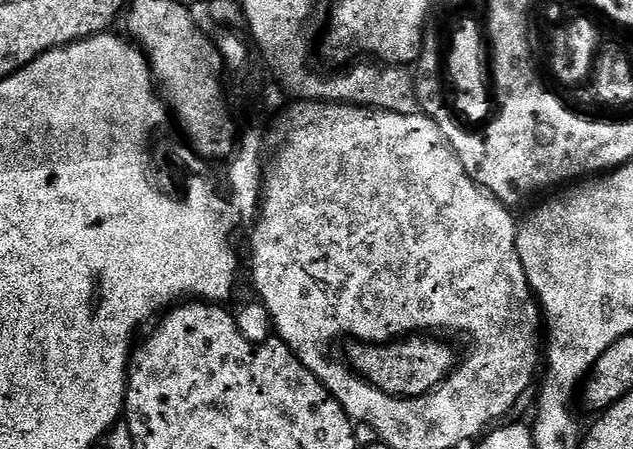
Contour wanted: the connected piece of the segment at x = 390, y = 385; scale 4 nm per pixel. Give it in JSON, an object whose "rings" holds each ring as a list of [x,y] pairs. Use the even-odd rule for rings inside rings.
{"rings":[[[415,333],[383,344],[354,341],[349,344],[345,358],[357,374],[385,395],[395,395],[397,399],[415,399],[439,387],[456,366],[453,349],[438,339],[441,338]]]}

